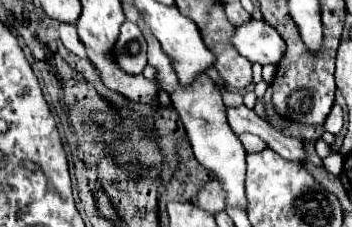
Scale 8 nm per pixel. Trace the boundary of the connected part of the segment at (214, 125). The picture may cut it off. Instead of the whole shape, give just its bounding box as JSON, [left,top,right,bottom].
[138,20,246,210]

